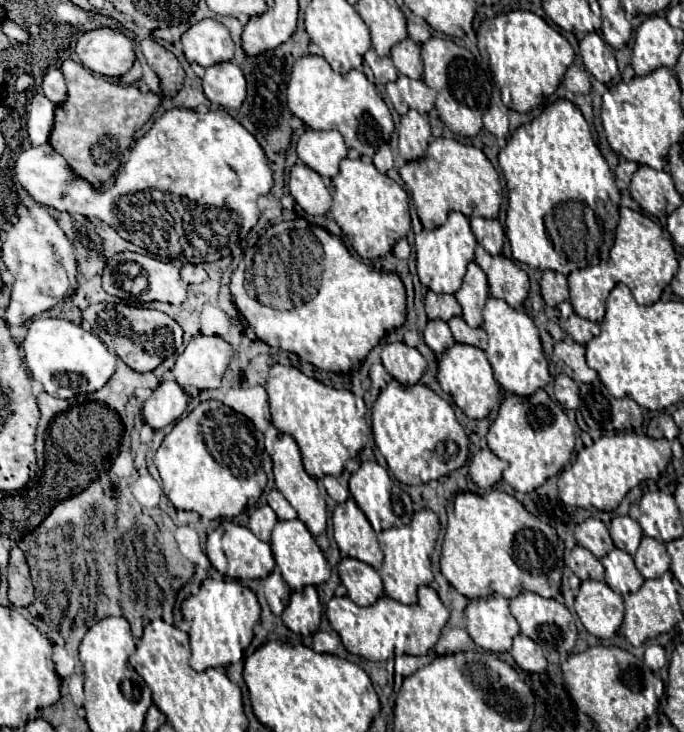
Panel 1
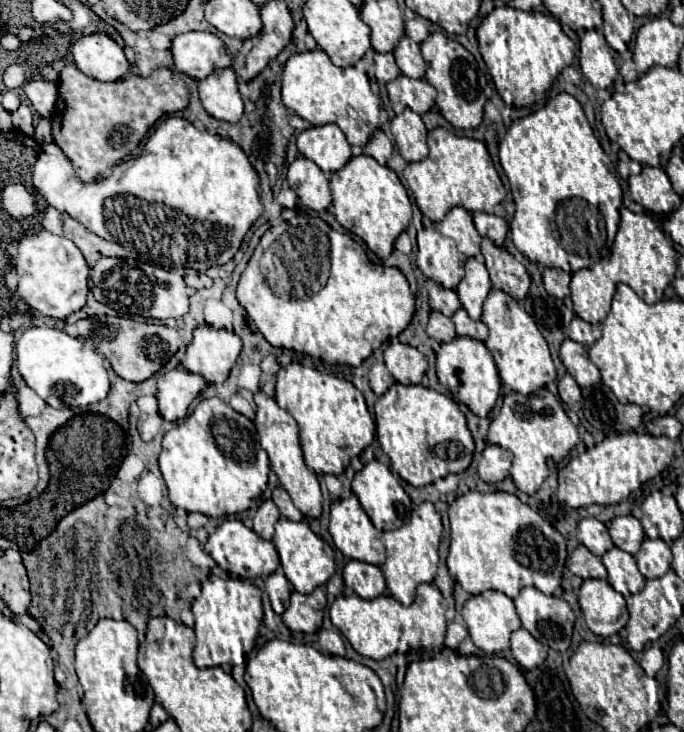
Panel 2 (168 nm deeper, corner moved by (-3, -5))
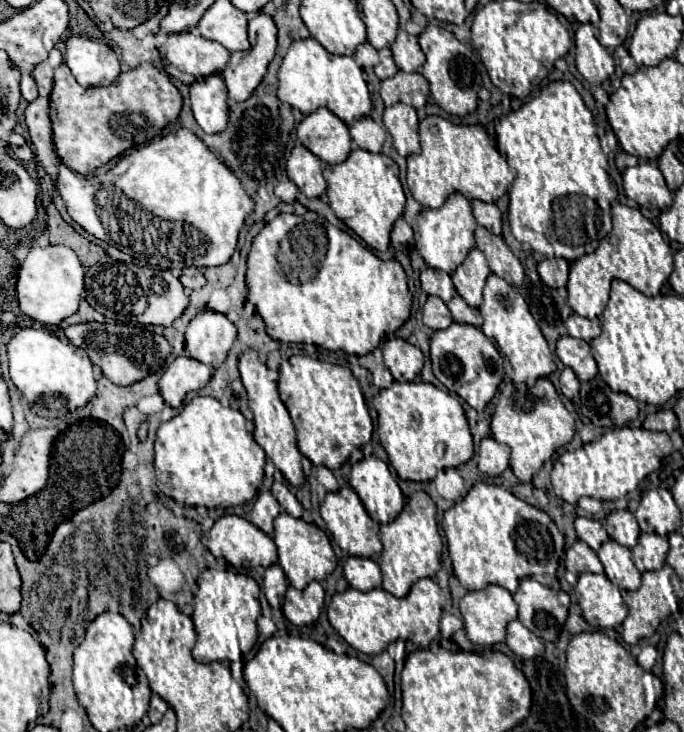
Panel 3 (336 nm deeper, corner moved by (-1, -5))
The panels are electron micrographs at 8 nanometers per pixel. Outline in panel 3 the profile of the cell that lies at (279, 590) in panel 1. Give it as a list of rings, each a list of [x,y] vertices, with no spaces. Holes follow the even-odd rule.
[[[270,565],[266,569],[262,589],[264,589],[264,595],[266,595],[268,603],[270,603],[270,607],[280,609],[282,603],[284,603],[286,589],[288,589],[288,579],[286,579],[286,575],[284,575],[280,565]]]

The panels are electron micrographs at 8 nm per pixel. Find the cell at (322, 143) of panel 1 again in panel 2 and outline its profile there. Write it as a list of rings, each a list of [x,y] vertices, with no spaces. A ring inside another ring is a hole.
[[[334,123],[302,131],[298,135],[298,149],[306,159],[314,161],[326,175],[342,169],[352,157],[346,135]]]

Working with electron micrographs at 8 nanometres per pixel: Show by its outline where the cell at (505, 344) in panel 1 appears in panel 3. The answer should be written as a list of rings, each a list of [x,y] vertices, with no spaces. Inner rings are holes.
[[[490,275],[484,287],[484,303],[480,305],[480,313],[484,317],[482,333],[496,343],[504,357],[504,371],[514,383],[526,383],[534,385],[538,379],[548,377],[554,369],[554,357],[548,349],[548,343],[536,325],[526,301],[522,295],[516,291],[516,287],[508,285],[504,279],[498,275]]]

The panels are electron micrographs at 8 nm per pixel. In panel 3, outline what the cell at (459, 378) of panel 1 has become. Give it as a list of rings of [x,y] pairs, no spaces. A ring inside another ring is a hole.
[[[452,323],[452,327],[434,333],[434,337],[430,339],[430,361],[436,379],[476,411],[484,411],[504,377],[502,355],[494,347],[494,343],[478,327],[460,323]]]

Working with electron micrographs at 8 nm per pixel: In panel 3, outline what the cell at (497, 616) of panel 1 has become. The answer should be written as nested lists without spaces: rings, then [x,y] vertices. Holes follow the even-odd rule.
[[[500,585],[468,591],[460,601],[460,613],[468,639],[480,647],[504,643],[508,623],[518,617],[512,595]]]

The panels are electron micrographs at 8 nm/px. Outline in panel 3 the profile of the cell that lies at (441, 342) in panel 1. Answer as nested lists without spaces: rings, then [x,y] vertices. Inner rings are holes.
[[[428,297],[424,305],[424,325],[432,331],[444,331],[452,325],[452,315],[442,299]]]

